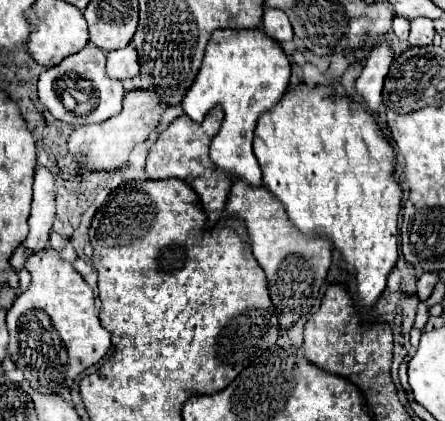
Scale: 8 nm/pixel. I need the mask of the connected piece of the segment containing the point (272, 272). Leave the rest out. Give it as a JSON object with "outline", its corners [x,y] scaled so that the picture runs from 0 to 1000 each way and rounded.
{"outline":[[[533,428],[506,485],[506,513],[546,523],[564,565],[573,618],[600,656],[604,703],[627,751],[627,784],[645,789],[654,770],[699,746],[708,713],[717,708],[717,684],[744,632],[744,580],[735,580],[721,561],[672,561],[672,551],[654,542],[636,494],[627,494],[627,480],[604,456],[591,456],[591,442],[564,447],[560,437]]]}

